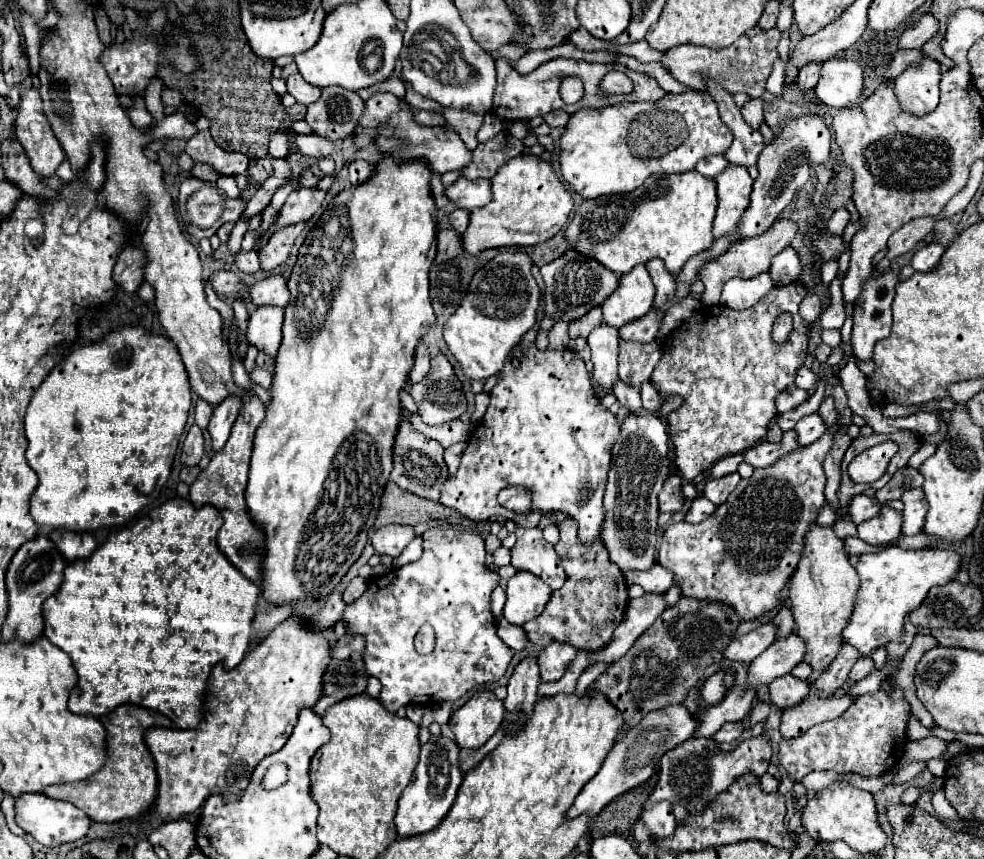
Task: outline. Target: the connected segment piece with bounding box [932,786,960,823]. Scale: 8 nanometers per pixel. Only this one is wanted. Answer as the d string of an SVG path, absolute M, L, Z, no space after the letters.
M944 786L934 793L932 797L932 805L934 805L934 809L936 809L938 815L942 815L942 817L946 817L946 819L950 819L950 821L954 821L954 823L960 821L957 811L950 805L945 796Z

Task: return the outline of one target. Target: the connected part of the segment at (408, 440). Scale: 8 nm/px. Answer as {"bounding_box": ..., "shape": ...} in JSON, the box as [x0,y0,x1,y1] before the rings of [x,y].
{"bounding_box":[390,421,448,501],"shape":[[[402,421],[398,435],[396,435],[396,445],[394,445],[394,469],[390,473],[390,481],[394,481],[400,489],[414,493],[424,499],[438,501],[442,485],[448,477],[448,469],[444,463],[444,447],[426,435],[418,433],[410,421]]]}

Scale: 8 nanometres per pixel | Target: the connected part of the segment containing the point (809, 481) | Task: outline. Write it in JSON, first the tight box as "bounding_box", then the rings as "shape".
{"bounding_box":[658,431,834,621],"shape":[[[826,431],[826,435],[822,435],[812,445],[788,453],[772,467],[754,469],[752,477],[740,479],[726,503],[716,507],[716,511],[706,521],[696,525],[676,521],[666,527],[660,541],[658,563],[674,573],[674,583],[680,587],[684,597],[730,607],[740,621],[760,619],[764,613],[774,611],[782,605],[782,589],[786,587],[800,561],[800,553],[804,549],[804,535],[816,521],[824,505],[826,475],[822,469],[822,461],[832,447],[832,437],[834,431]]]}

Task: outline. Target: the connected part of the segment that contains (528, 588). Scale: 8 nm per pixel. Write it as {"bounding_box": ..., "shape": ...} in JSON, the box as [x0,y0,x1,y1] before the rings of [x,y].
{"bounding_box":[504,571,552,627],"shape":[[[520,571],[508,581],[506,595],[508,599],[504,605],[504,617],[508,623],[522,627],[526,621],[542,613],[546,601],[550,601],[552,589],[532,573]]]}

